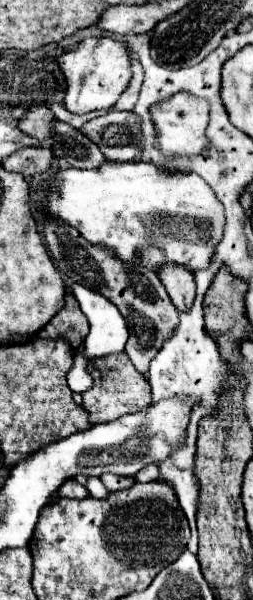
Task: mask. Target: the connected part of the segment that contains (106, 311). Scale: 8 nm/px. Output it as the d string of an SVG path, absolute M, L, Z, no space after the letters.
M101 294L79 296L81 310L89 316L91 330L85 338L85 354L89 358L105 358L109 354L119 354L129 338L127 322L121 312L107 302Z

